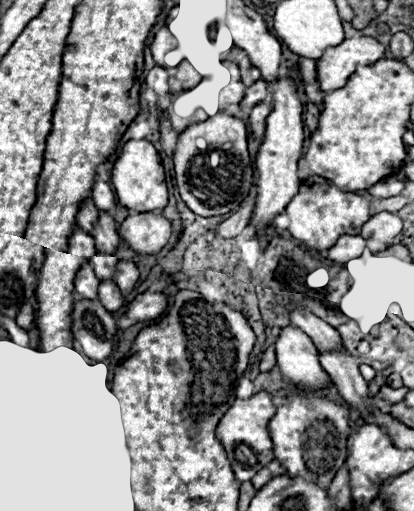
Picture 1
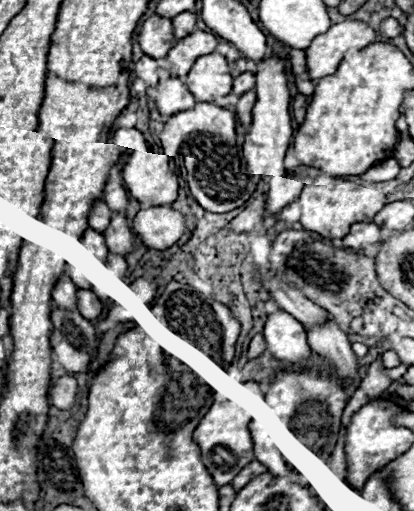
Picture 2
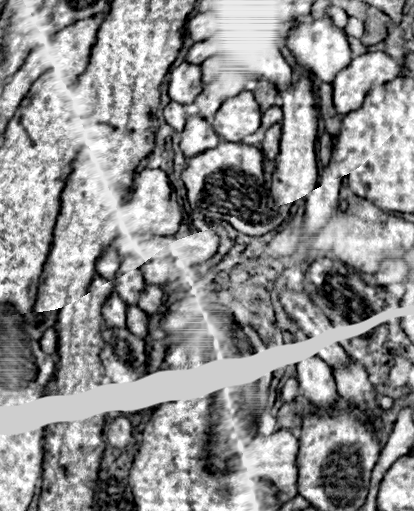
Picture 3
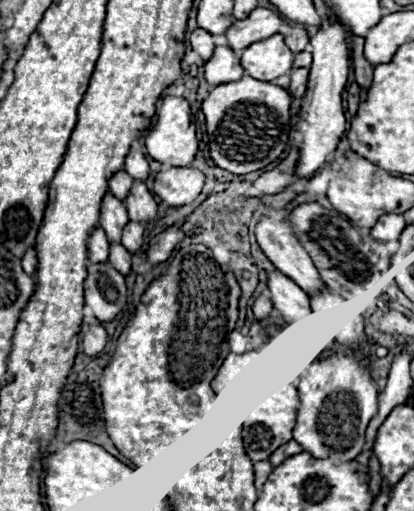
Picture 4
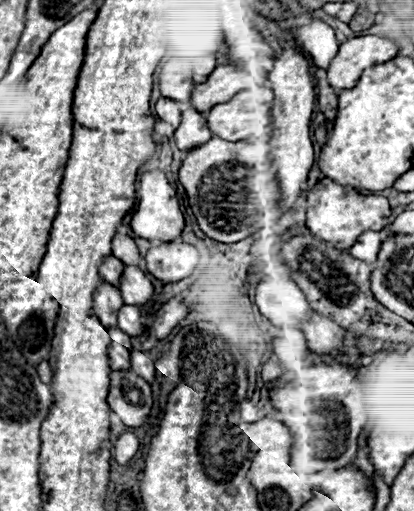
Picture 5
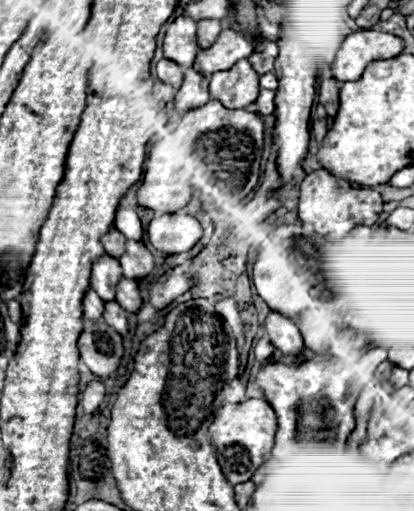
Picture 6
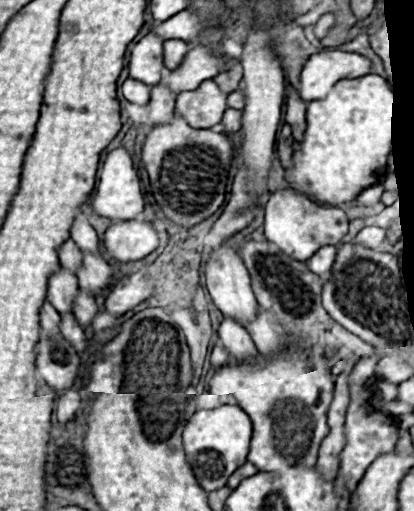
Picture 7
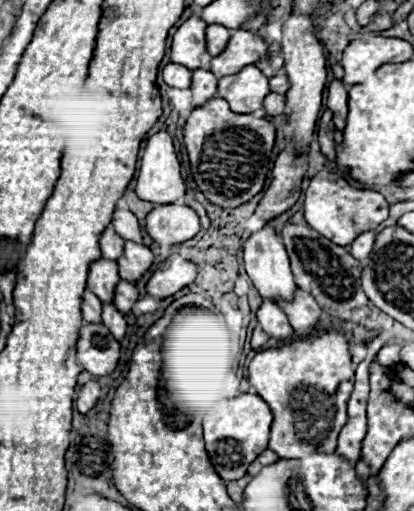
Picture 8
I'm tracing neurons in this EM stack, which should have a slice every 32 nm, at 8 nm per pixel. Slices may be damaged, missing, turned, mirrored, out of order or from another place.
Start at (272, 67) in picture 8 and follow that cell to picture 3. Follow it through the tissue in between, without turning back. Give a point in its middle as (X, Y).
(267, 95)

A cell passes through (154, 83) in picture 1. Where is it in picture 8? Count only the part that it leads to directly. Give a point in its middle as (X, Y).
(174, 74)

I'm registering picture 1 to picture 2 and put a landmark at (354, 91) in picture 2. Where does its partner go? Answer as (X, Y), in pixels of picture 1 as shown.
(365, 105)

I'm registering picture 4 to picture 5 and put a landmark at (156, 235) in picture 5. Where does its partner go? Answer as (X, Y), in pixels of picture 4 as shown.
(170, 157)

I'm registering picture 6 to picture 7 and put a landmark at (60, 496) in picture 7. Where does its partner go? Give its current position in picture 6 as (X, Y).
(86, 490)

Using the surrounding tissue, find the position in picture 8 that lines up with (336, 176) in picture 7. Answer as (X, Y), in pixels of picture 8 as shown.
(376, 162)

